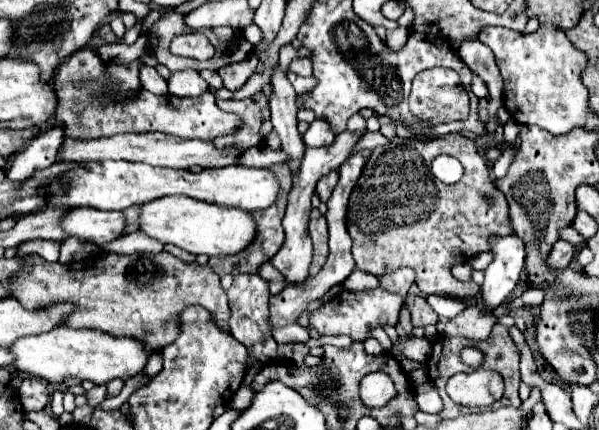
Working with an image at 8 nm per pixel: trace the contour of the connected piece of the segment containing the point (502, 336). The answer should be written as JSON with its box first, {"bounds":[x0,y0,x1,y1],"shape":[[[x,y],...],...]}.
{"bounds":[474,324,520,410],"shape":[[[494,324],[490,336],[482,342],[474,342],[474,346],[478,346],[480,350],[484,350],[486,354],[486,362],[482,364],[482,368],[490,368],[496,370],[506,384],[504,390],[504,398],[500,398],[496,404],[492,404],[492,410],[504,408],[504,406],[514,406],[520,408],[520,396],[518,396],[518,386],[520,386],[520,372],[518,372],[518,350],[512,344],[512,338],[506,330],[506,326],[502,324]]]}

